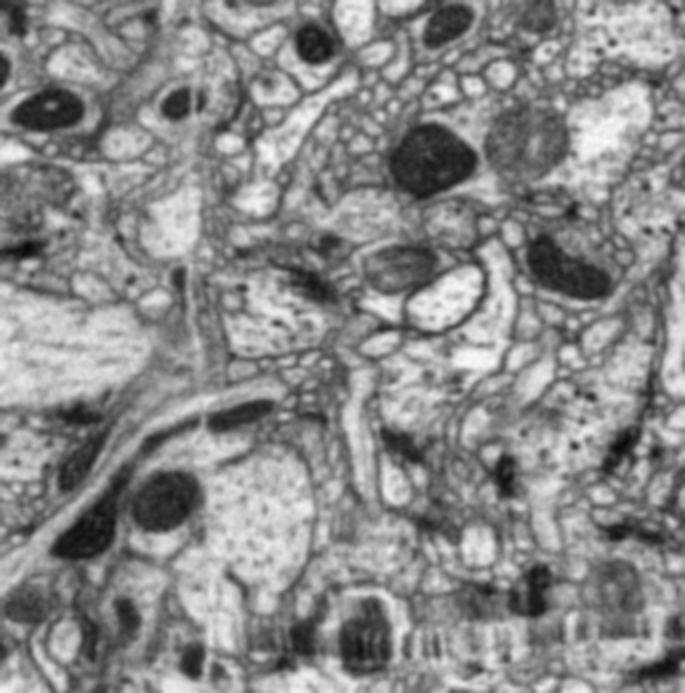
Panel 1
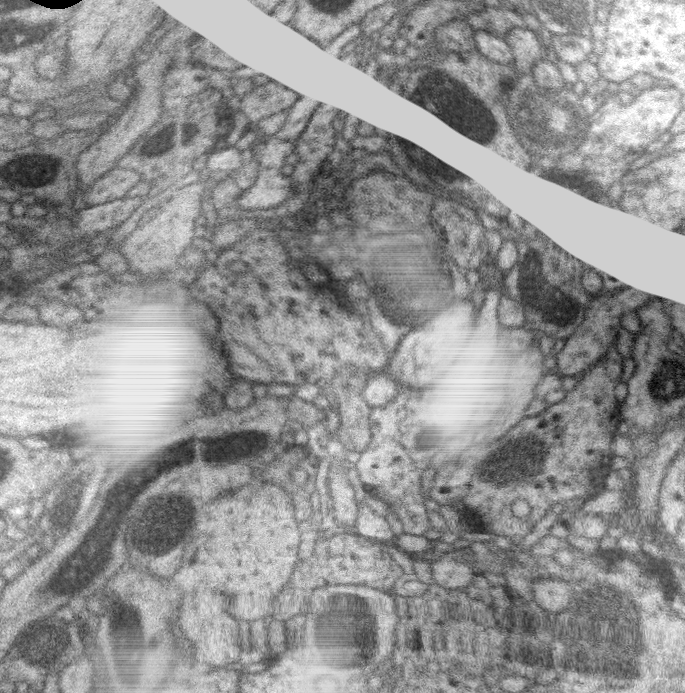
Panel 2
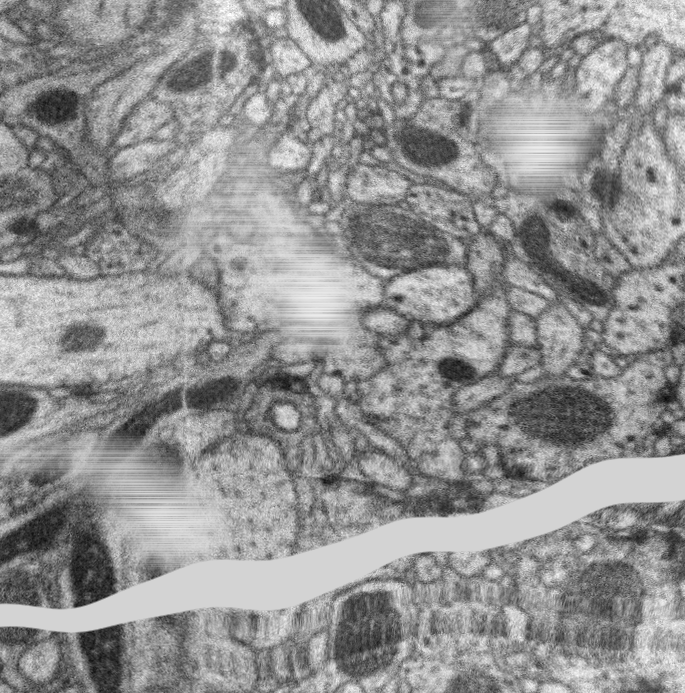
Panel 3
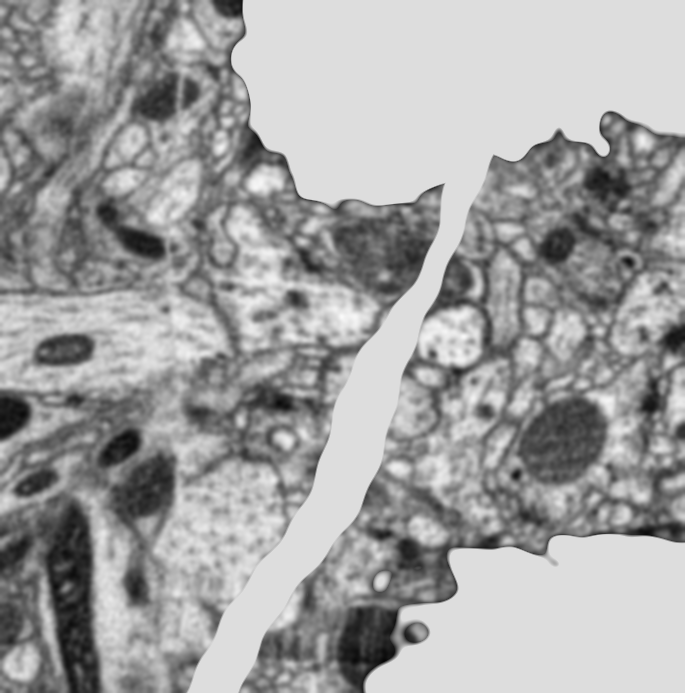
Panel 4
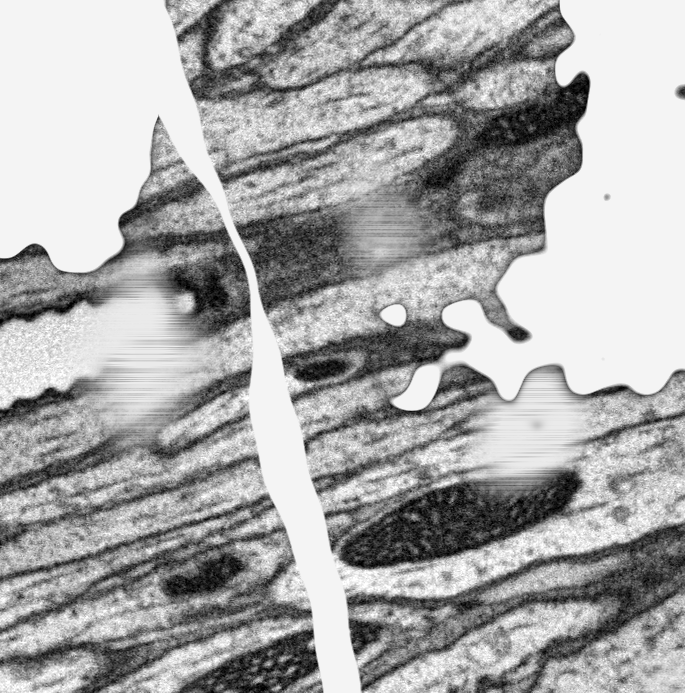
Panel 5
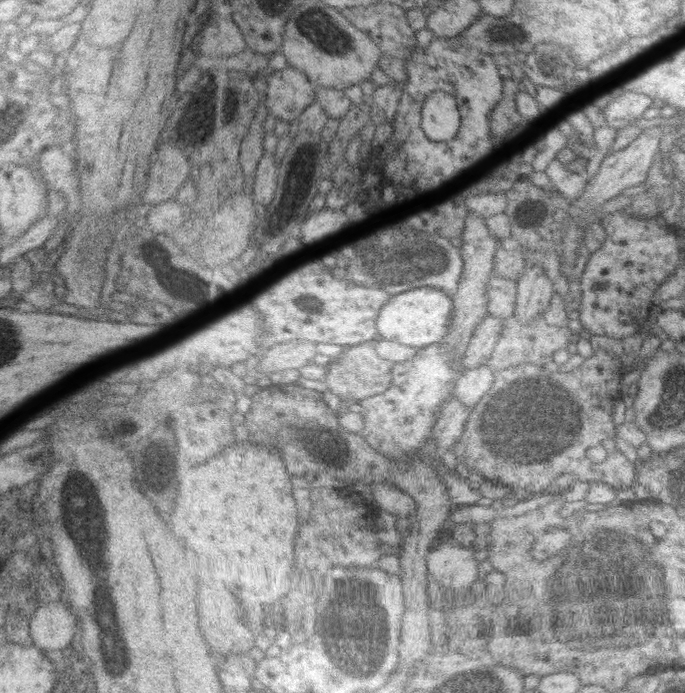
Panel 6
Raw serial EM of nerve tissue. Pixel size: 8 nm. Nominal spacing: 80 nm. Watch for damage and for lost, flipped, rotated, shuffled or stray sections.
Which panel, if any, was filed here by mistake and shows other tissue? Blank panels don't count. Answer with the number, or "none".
5

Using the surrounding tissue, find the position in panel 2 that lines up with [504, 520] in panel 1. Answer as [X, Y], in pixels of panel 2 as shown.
[478, 549]

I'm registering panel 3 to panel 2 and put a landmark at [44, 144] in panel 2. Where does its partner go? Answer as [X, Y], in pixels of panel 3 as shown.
[59, 73]

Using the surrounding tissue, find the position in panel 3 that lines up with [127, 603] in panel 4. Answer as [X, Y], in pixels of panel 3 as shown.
[156, 627]

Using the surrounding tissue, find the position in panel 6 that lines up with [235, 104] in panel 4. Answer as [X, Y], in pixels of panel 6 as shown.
[277, 122]

